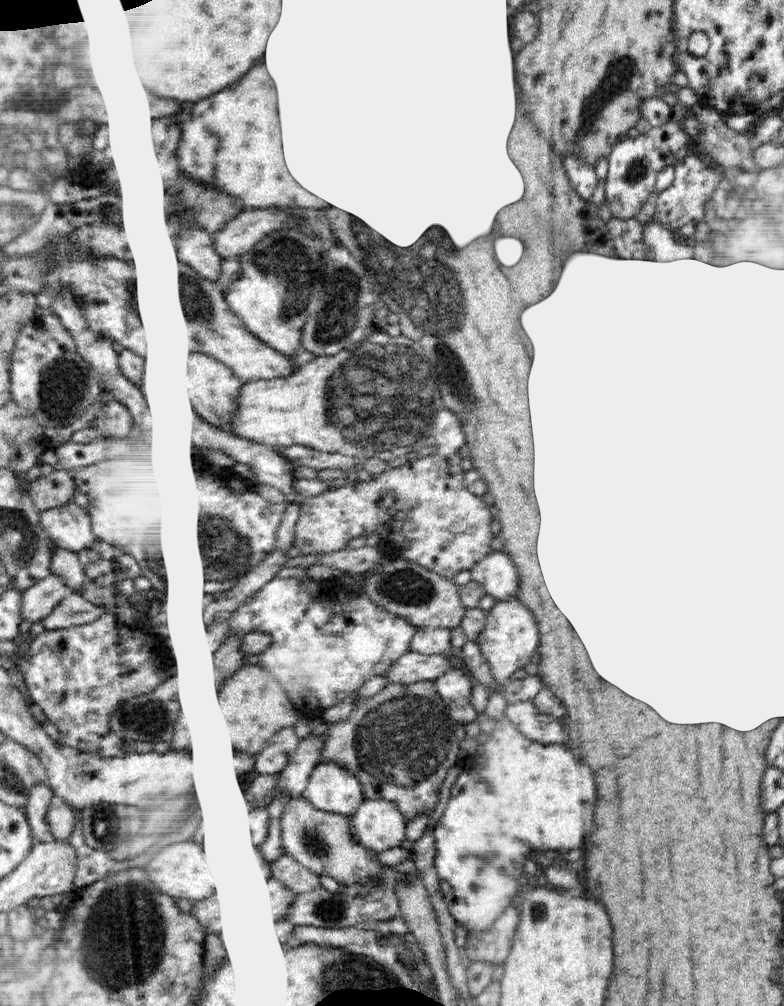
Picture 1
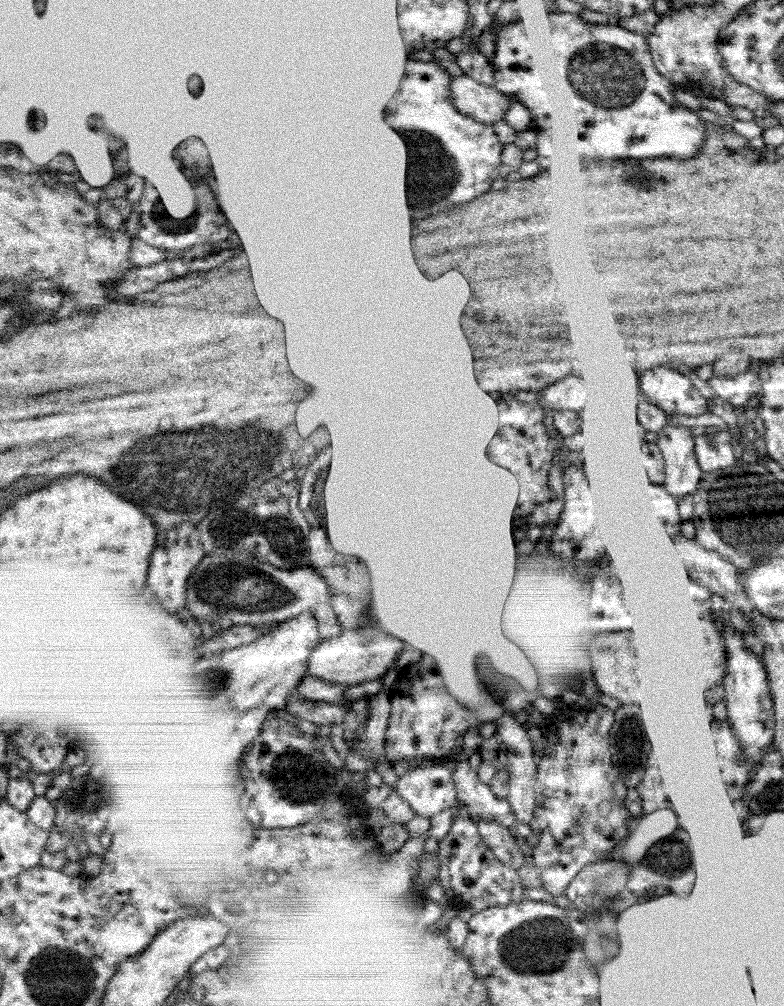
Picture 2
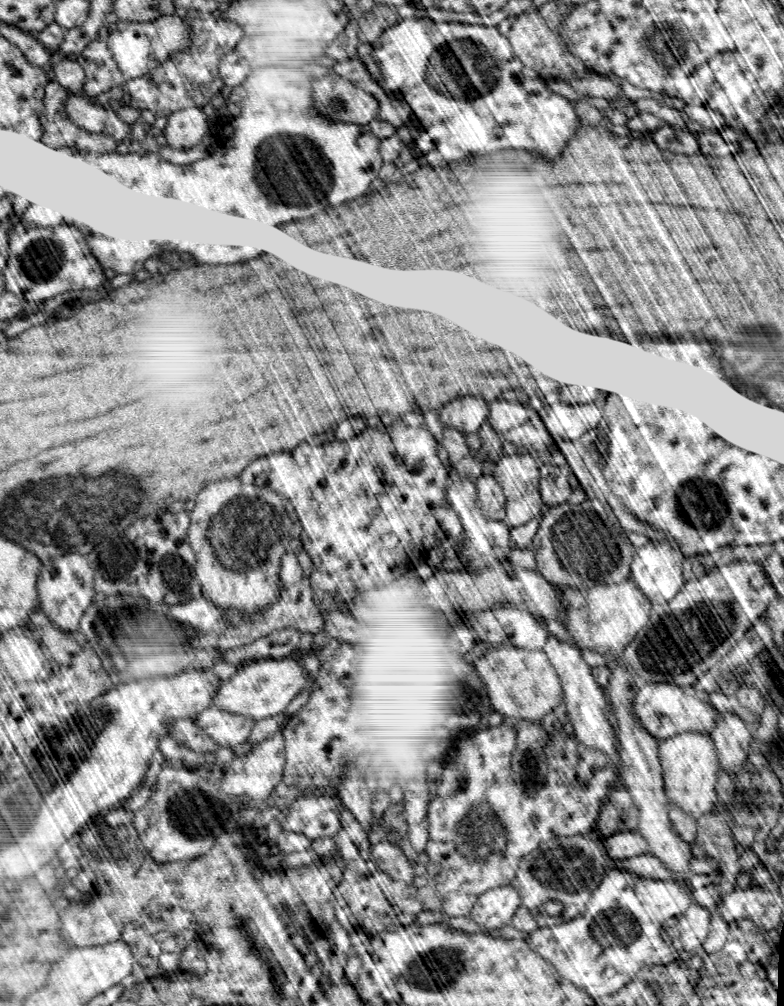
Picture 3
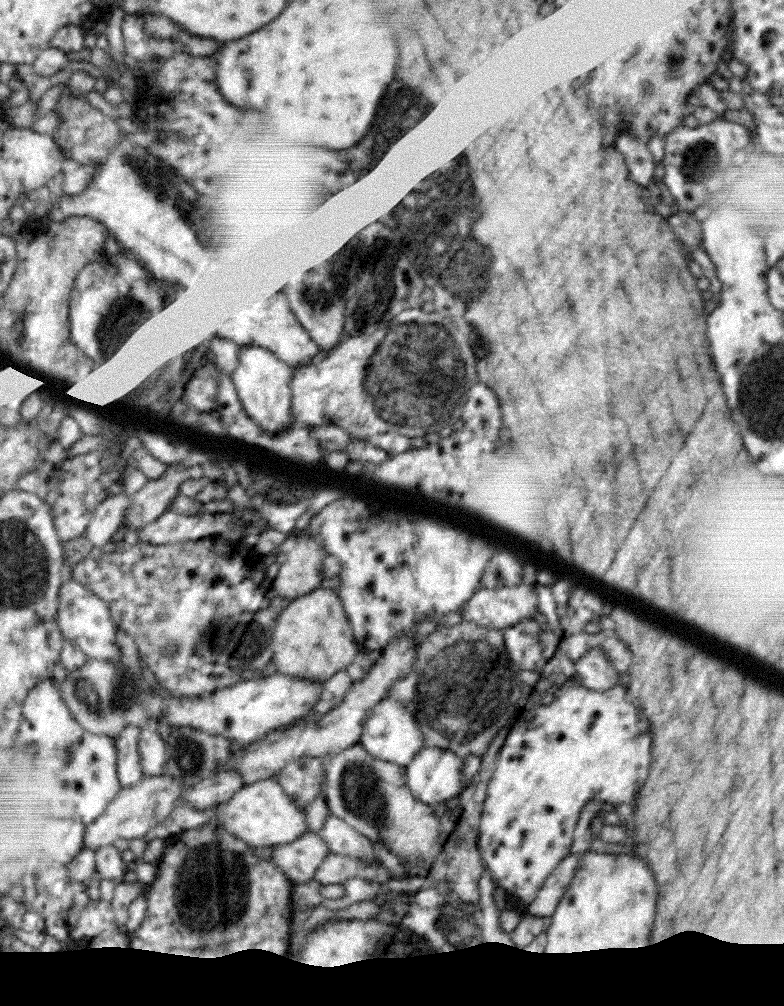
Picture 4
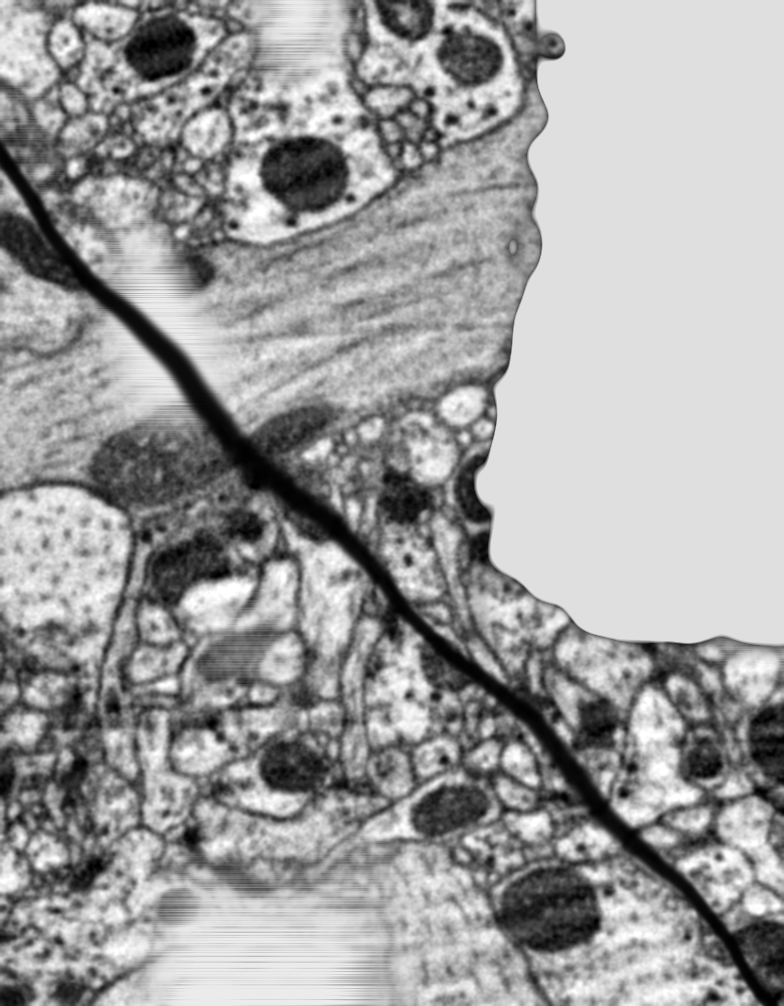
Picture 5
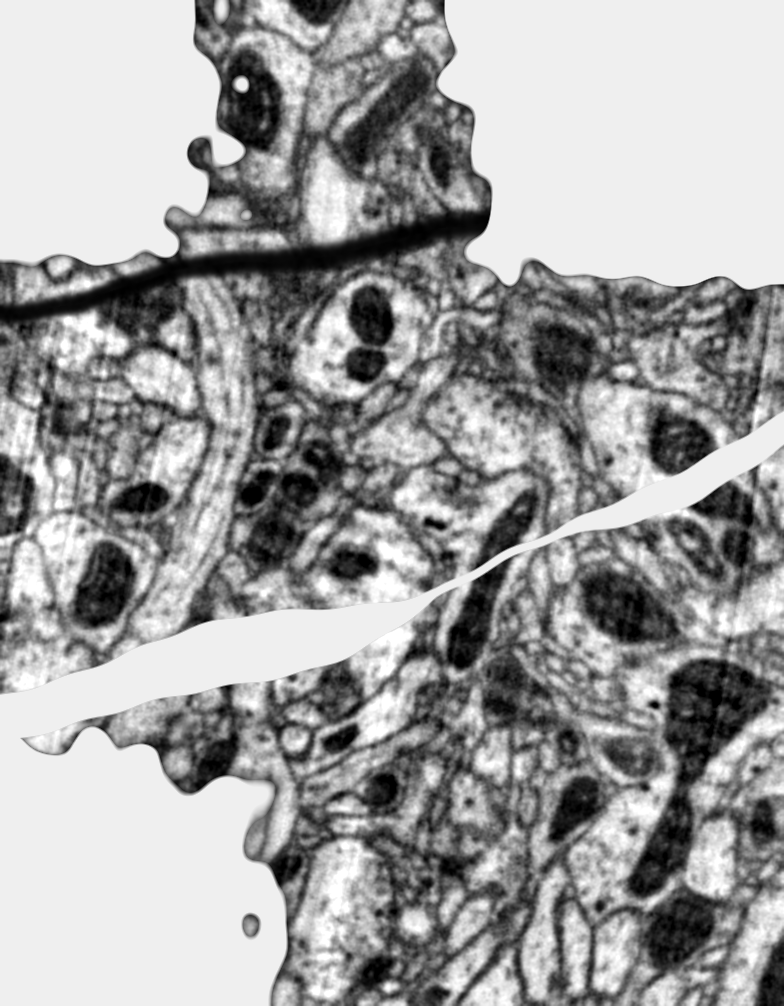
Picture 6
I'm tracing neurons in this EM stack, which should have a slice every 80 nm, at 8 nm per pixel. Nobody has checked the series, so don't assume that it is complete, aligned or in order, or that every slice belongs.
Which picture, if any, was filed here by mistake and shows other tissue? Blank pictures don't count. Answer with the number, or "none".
6

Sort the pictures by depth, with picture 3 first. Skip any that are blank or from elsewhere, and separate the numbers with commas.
3, 2, 4, 1, 5

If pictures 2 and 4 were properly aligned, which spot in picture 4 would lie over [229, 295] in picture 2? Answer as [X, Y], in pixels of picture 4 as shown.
[618, 220]

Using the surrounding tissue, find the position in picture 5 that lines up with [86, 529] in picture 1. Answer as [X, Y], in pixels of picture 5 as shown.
[432, 745]

